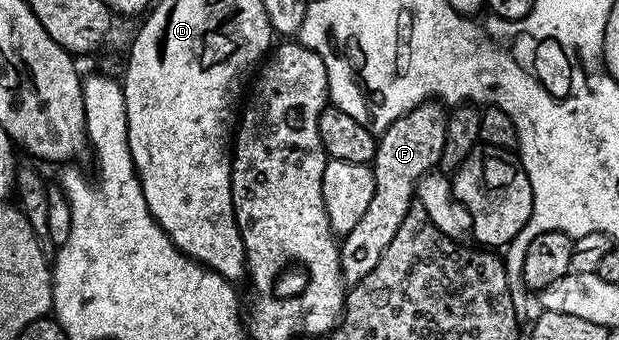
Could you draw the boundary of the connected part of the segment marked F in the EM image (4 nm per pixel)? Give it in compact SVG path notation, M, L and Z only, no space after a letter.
M426 100L401 114L377 139L377 151L371 163L373 195L367 212L359 216L359 224L343 235L339 242L341 251L341 277L346 287L357 285L375 264L379 264L387 244L395 240L395 232L403 216L414 205L417 182L440 163L443 140L447 136L447 110L436 100Z

